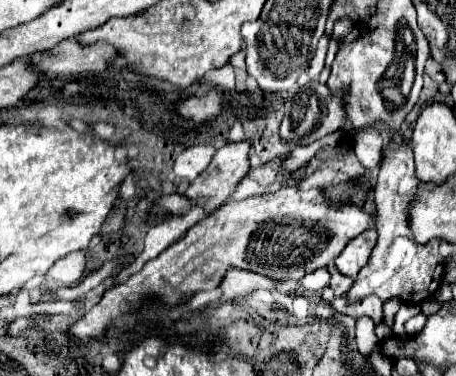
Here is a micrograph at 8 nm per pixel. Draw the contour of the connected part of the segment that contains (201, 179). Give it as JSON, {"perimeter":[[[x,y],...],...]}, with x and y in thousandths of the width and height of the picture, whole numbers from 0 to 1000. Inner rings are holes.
{"perimeter":[[[498,375],[489,391],[480,391],[458,444],[432,465],[432,476],[406,508],[410,529],[428,535],[454,566],[493,540],[502,513],[546,455],[546,391],[546,375]]]}

